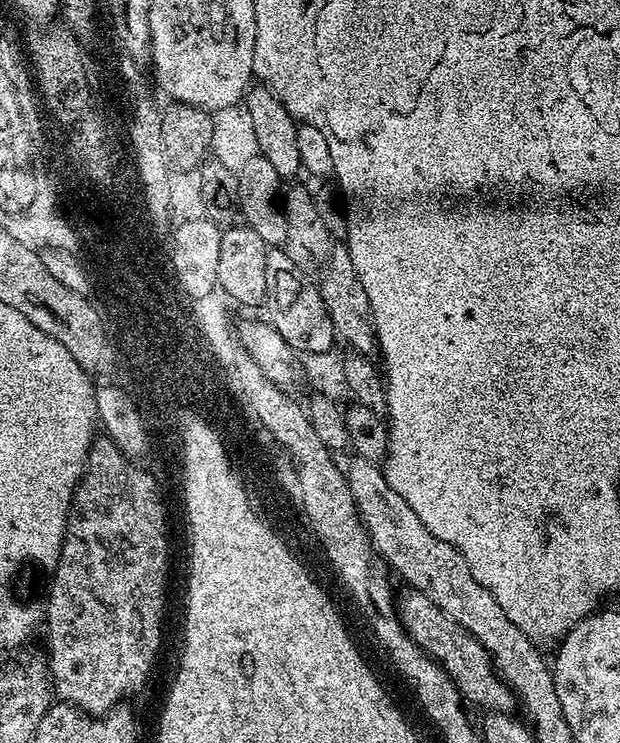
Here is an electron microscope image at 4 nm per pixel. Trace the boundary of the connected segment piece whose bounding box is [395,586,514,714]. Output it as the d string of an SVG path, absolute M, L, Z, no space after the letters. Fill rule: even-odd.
M401 587L395 597L395 611L405 635L448 672L448 676L469 705L477 704L488 712L508 714L513 711L514 693L501 680L492 656L482 646L482 642L473 638L457 620L452 620L438 606L434 606L434 602L430 602L430 598L422 594L422 590Z

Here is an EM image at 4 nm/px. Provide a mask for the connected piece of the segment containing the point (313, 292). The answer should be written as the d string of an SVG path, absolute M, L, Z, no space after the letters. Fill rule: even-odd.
M269 247L266 254L266 294L264 304L268 308L267 323L272 325L284 341L297 353L333 351L334 333L330 314L324 308L319 287L296 265L296 260L283 247Z

